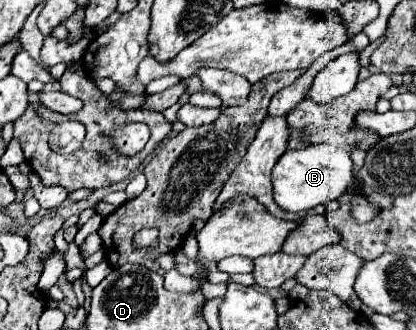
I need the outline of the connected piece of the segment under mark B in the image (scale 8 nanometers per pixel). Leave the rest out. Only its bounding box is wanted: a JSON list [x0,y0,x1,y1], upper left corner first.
[272,144,352,212]

